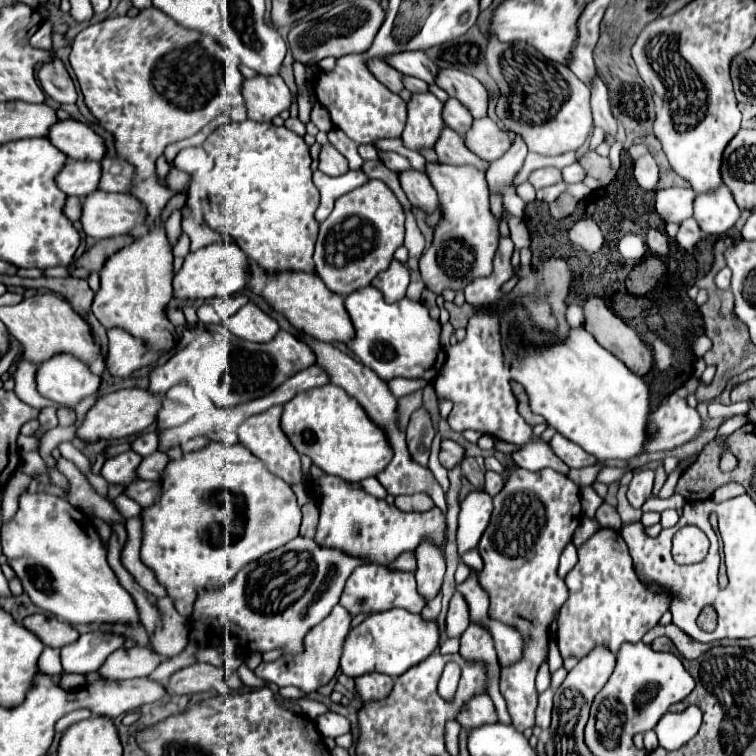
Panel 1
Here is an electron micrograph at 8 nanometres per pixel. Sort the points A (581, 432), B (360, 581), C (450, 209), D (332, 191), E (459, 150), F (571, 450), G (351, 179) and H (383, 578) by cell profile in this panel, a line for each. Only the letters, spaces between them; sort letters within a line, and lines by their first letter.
A
B H
C
D G
E
F

